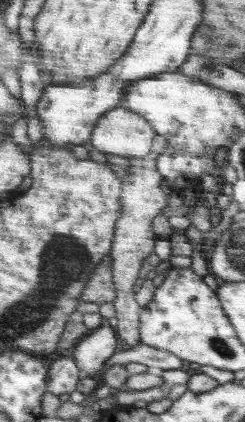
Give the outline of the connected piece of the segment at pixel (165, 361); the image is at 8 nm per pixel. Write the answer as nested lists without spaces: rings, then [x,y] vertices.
[[[141,341],[134,348],[119,348],[100,366],[100,370],[103,369],[104,372],[114,364],[126,365],[130,362],[139,362],[148,366],[147,372],[159,377],[162,376],[164,370],[174,370],[182,367],[182,359],[178,355],[162,348],[148,346],[148,344]]]

